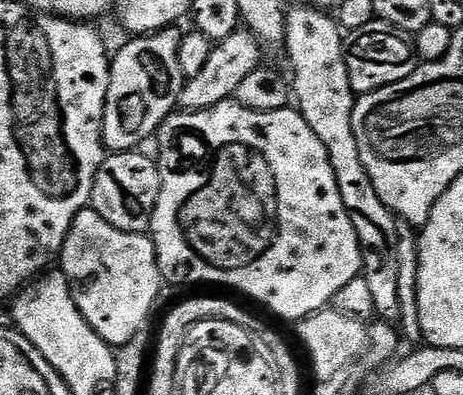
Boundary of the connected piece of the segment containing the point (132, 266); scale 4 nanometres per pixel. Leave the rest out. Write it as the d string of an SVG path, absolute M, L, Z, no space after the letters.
M92 208L79 212L70 225L60 255L61 273L74 287L74 299L88 324L111 346L126 346L142 330L164 287L153 237L112 228Z

